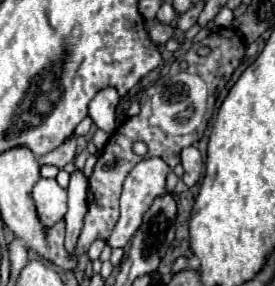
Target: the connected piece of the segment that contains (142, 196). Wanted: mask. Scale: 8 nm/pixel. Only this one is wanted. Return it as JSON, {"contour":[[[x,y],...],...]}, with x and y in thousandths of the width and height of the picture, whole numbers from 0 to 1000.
{"contour":[[[531,552],[531,559],[502,566],[487,580],[487,594],[465,608],[465,622],[451,636],[451,657],[444,657],[444,692],[436,692],[436,769],[415,790],[407,825],[393,839],[393,853],[407,867],[458,867],[465,860],[487,811],[516,783],[524,741],[545,727],[560,692],[575,692],[575,685],[589,685],[604,671],[604,615],[611,615],[611,601],[618,601],[618,580],[589,552]]]}

